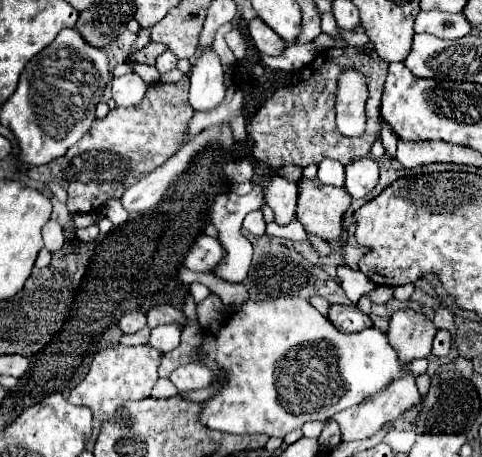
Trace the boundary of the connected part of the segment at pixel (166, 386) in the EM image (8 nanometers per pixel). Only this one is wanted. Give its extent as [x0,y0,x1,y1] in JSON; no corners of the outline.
[151,379,177,399]

